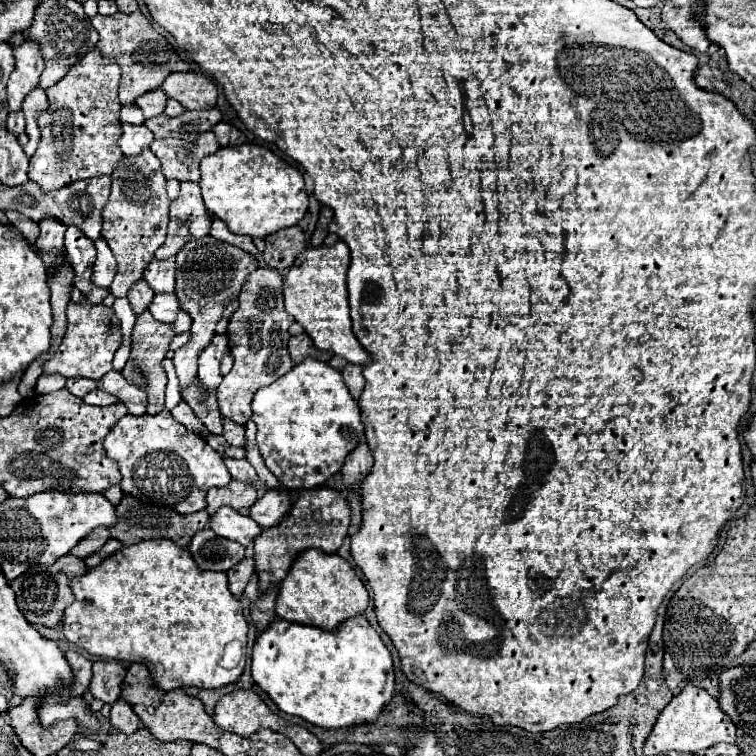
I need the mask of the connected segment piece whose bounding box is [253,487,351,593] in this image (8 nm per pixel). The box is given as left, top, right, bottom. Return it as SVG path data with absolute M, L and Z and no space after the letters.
M317 487L317 489L305 489L295 495L293 507L289 515L275 527L265 529L257 539L255 539L255 571L259 577L259 591L267 591L271 585L279 585L285 575L289 573L295 557L311 547L319 547L319 551L331 555L335 553L349 527L349 505L343 499L343 495L335 489L329 487Z

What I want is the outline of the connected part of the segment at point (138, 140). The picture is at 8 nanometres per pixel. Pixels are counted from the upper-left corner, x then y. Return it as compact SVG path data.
M123 125L123 137L119 140L119 147L124 155L139 155L145 147L153 143L153 133L141 125Z

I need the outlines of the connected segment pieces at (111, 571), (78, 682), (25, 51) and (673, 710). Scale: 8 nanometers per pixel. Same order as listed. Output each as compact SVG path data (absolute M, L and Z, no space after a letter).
M169 539L143 541L123 547L87 575L71 581L75 601L65 609L63 633L67 641L83 647L91 655L143 663L155 673L155 685L161 691L179 687L219 689L235 683L245 666L244 648L247 642L247 621L239 601L227 589L227 575L201 571L187 549L177 547Z
M65 651L65 659L75 671L75 695L83 695L91 681L91 661L77 651Z
M23 41L13 49L15 71L7 81L7 103L11 111L21 111L23 99L39 85L39 77L45 69L39 45L33 41Z
M685 685L683 691L661 711L651 735L647 737L643 753L645 755L665 755L669 751L699 753L705 751L707 747L713 747L719 741L737 745L737 727L731 723L729 715L721 711L719 701L715 697L711 697L705 689Z

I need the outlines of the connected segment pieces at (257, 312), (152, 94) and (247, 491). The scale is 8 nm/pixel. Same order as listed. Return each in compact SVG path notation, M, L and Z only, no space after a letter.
M259 267L247 277L239 293L239 307L227 325L233 369L223 377L223 383L217 387L221 417L245 425L251 419L251 401L257 389L271 385L293 367L287 351L287 329L293 321L295 319L291 319L283 305L283 277L275 269Z
M163 89L147 91L145 95L141 95L141 97L137 99L137 107L143 111L145 119L151 119L151 117L161 115L163 109L165 109L165 103L167 103L167 97L165 97Z
M233 481L227 487L221 489L209 489L207 493L207 513L209 517L215 515L217 509L221 509L223 505L241 511L241 509L249 509L257 499L257 491L251 483L241 483L241 481Z

